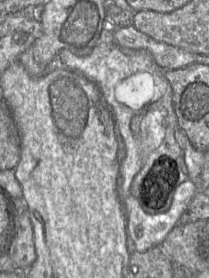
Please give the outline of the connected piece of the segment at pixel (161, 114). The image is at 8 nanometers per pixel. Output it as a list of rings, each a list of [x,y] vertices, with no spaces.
[[[157,109],[157,110],[146,110],[144,117],[141,120],[141,124],[140,124],[140,129],[139,129],[139,134],[138,135],[134,135],[131,131],[130,128],[130,122],[126,122],[126,117],[125,117],[125,122],[124,122],[124,126],[122,127],[122,131],[121,136],[125,145],[125,153],[124,153],[124,157],[121,161],[121,172],[120,172],[120,176],[119,176],[119,201],[122,202],[122,206],[123,206],[123,210],[124,210],[124,202],[126,199],[126,191],[128,190],[128,188],[131,186],[134,177],[136,176],[136,174],[140,171],[140,169],[143,166],[143,163],[145,162],[147,156],[152,153],[155,149],[157,149],[161,143],[164,140],[165,137],[165,110],[164,109]]]

